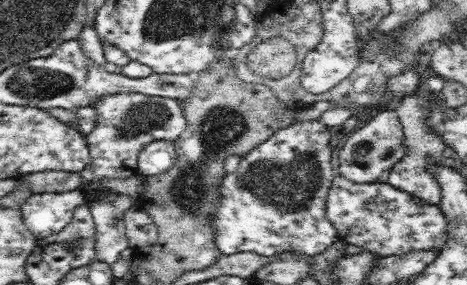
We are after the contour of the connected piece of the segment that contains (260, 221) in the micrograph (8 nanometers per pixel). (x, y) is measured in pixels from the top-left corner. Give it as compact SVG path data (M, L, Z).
M320 117L318 120L295 121L293 124L276 130L265 142L259 143L259 146L256 146L247 154L241 156L239 168L234 173L226 173L223 176L220 182L220 193L222 197L220 198L217 210L215 210L215 216L211 216L210 218L210 226L214 226L214 243L221 254L230 255L253 251L257 254L271 257L273 254L285 252L285 250L298 250L298 252L313 256L320 252L325 252L333 242L338 240L337 231L326 214L327 196L329 190L331 190L333 179L336 177L333 175L333 170L331 169L331 151L333 147L330 144L330 140L333 135L327 129L328 127Z

